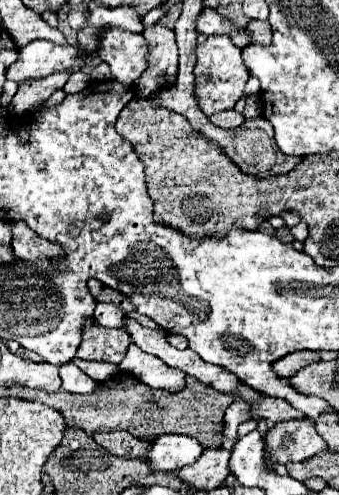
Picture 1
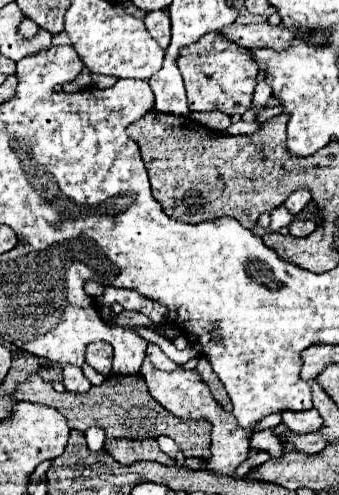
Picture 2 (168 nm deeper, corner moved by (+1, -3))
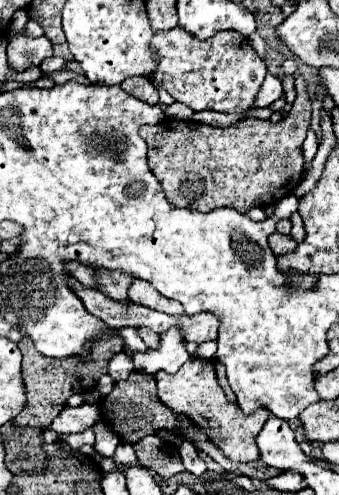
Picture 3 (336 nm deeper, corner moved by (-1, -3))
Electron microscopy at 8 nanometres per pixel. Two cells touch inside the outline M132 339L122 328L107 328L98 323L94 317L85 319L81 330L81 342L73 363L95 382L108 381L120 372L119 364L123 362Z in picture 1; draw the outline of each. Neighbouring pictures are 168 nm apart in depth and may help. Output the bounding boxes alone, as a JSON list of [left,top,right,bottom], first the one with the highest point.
[[76,316,131,366],[70,358,120,382]]

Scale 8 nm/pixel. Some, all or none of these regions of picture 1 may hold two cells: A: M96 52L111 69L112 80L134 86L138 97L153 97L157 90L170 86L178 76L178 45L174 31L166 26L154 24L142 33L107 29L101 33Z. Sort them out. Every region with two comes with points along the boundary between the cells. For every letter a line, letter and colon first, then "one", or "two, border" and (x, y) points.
A: two, border (142, 33), (142, 37), (146, 41), (146, 64), (134, 81), (134, 85)

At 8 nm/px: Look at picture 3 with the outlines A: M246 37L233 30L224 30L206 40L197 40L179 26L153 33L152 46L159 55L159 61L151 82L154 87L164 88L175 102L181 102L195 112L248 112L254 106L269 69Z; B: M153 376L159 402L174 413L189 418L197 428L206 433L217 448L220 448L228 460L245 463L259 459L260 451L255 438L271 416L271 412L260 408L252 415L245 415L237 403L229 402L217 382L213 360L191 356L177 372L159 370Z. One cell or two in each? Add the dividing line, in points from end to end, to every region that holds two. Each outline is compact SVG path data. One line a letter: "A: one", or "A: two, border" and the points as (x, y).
A: one
B: one

